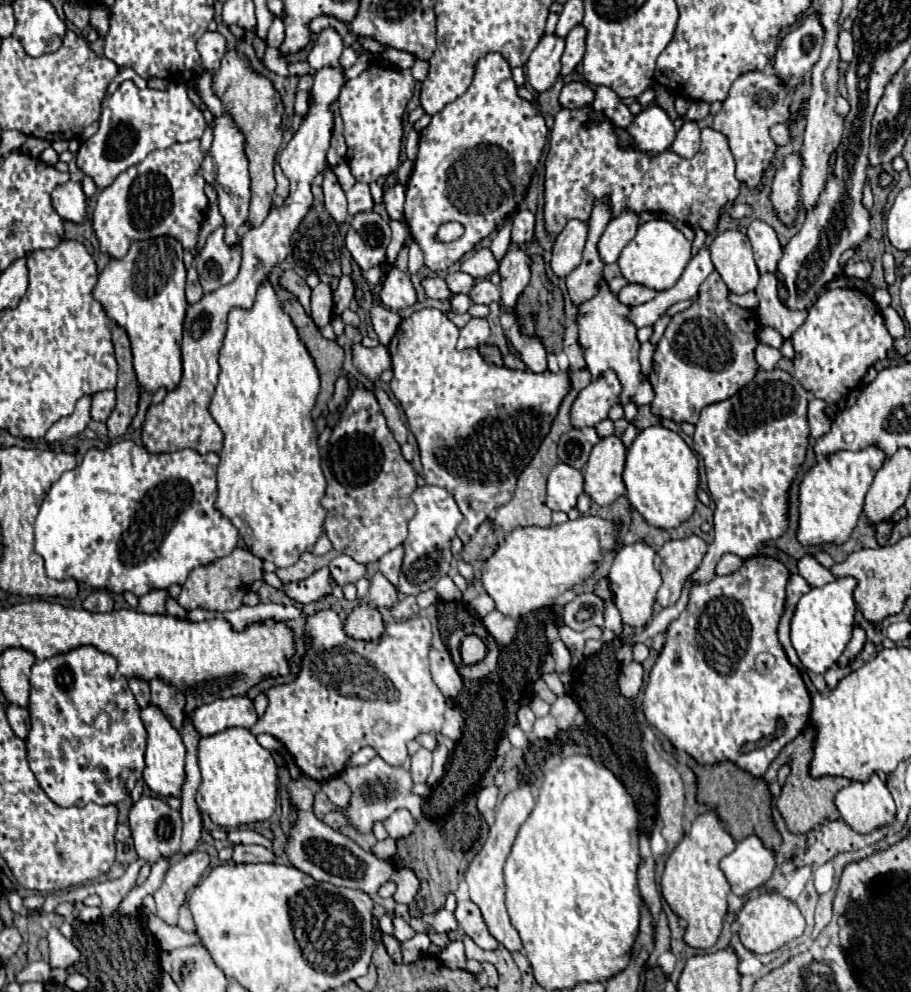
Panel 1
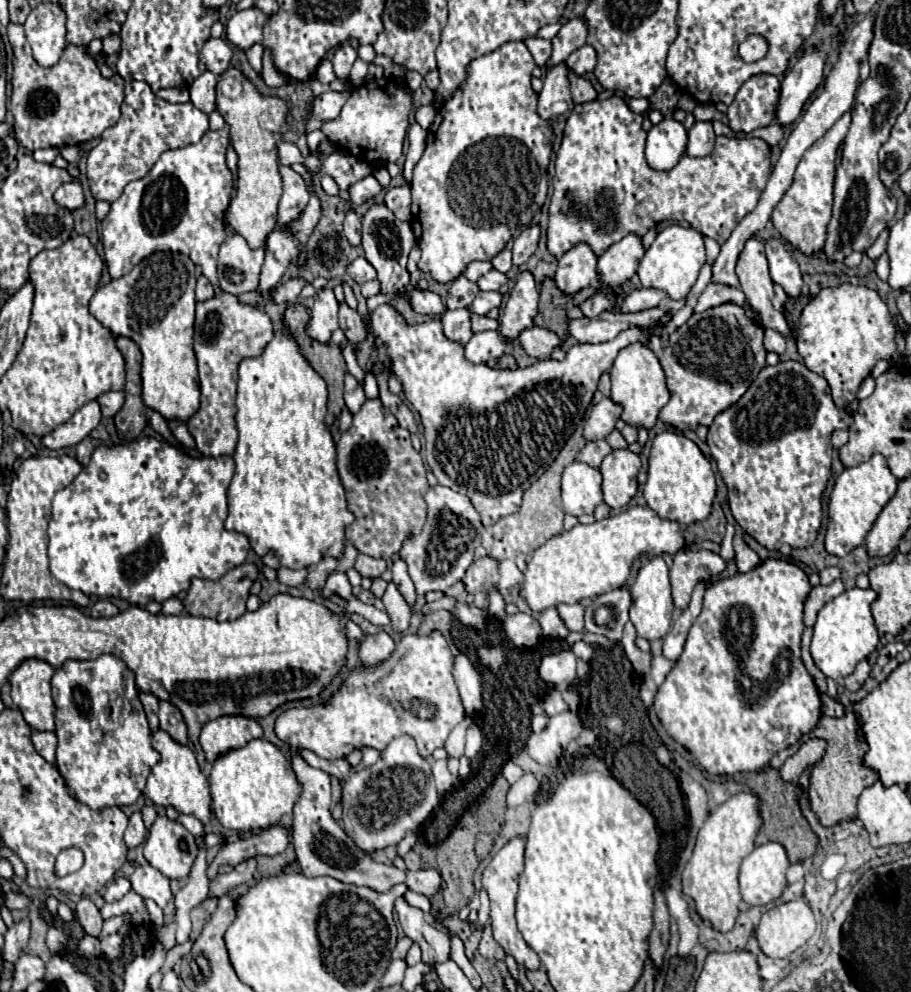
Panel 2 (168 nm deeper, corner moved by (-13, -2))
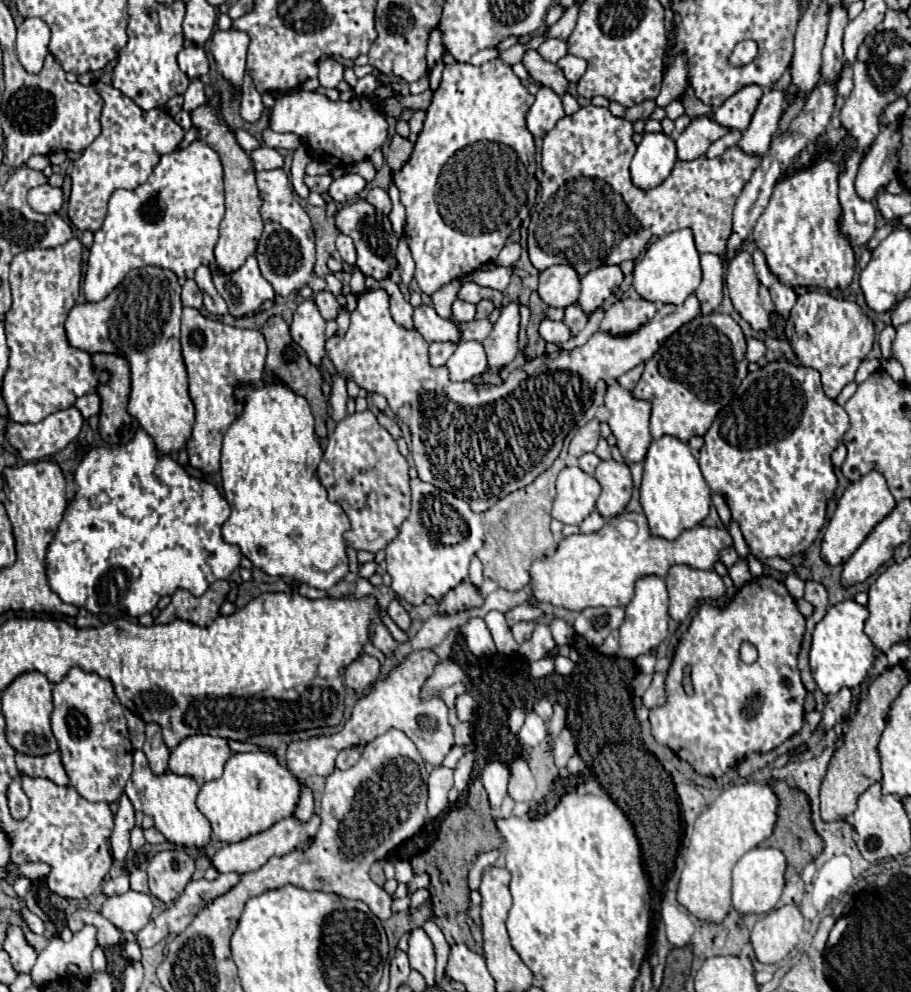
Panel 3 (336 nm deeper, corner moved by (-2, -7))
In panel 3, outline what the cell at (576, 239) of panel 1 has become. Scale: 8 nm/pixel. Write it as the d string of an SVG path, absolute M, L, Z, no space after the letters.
M551 265L539 275L539 297L549 307L565 309L577 303L579 275L571 265Z

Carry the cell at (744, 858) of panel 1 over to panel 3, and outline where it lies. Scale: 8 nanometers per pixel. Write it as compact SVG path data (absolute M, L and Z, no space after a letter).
M755 847L745 853L733 869L733 907L739 913L769 913L783 891L783 873L785 857L779 849L773 847Z

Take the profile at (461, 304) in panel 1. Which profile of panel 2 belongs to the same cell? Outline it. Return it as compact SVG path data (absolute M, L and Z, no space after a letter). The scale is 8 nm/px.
M460 308L460 310L446 310L442 314L442 326L444 326L444 336L452 342L466 344L472 338L470 330L470 310Z

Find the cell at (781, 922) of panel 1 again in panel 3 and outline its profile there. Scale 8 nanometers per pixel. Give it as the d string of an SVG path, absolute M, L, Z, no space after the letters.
M783 905L759 919L751 931L751 945L761 963L779 963L803 933L803 915L797 905Z

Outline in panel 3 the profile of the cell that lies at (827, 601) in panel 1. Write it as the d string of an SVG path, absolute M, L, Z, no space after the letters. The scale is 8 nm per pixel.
M853 599L841 601L827 609L825 617L815 625L813 641L809 649L809 665L817 687L825 693L837 693L841 687L857 687L869 673L873 665L873 643L863 631L863 623L869 617L867 607L859 605Z

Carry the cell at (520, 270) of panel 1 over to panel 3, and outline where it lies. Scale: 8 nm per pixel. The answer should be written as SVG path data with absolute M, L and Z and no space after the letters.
M511 301L505 307L501 307L501 317L493 325L489 337L483 339L483 347L491 369L501 369L509 365L513 357L519 353L517 333L519 333L519 303Z

